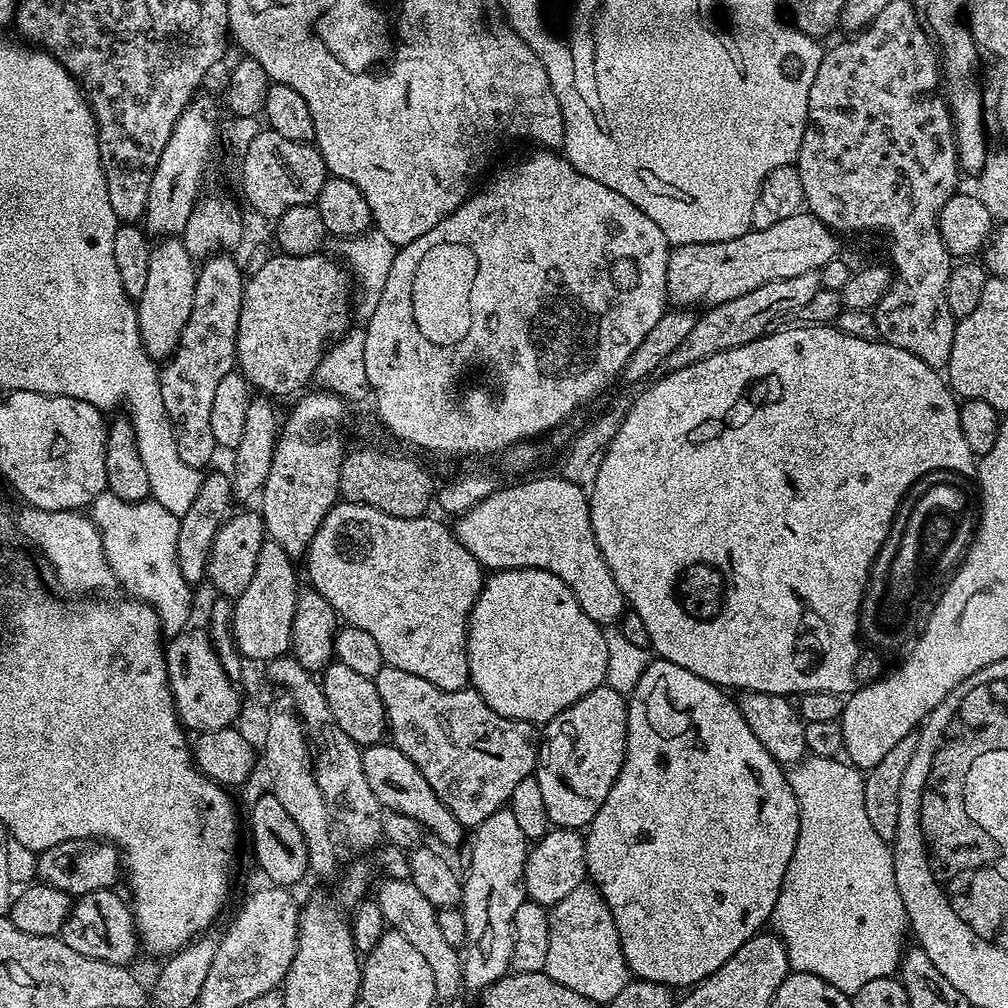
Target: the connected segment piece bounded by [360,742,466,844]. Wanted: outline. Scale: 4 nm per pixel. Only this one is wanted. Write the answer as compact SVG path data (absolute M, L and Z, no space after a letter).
M381 742L367 745L361 751L360 757L362 774L366 774L366 782L370 782L374 798L378 798L380 805L389 813L397 812L398 815L421 824L426 831L433 832L444 844L456 844L466 835L464 825L458 822L458 818L454 818L454 814L444 805L442 798L434 794L430 782L422 778L422 770L418 770L418 766L414 766L414 762L410 762L410 758L406 758L406 754L402 754L402 750L398 750L395 744Z

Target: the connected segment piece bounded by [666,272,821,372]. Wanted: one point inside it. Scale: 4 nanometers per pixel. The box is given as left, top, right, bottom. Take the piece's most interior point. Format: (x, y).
(722, 326)

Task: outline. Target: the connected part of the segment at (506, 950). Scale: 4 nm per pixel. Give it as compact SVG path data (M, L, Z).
M511 810L490 814L474 830L468 877L462 880L462 911L466 918L466 942L462 949L464 988L483 993L485 988L507 976L512 968L512 923L518 906L526 899L524 867L530 841L522 834Z

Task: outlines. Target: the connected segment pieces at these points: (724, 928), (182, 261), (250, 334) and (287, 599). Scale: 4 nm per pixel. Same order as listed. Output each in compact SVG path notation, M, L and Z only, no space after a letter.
M653 659L646 666L642 678L638 678L638 686L634 686L627 697L626 754L622 770L614 786L610 786L610 794L606 794L602 810L594 814L584 836L588 874L591 883L595 884L610 906L610 914L620 935L620 945L624 948L629 973L637 980L664 984L673 990L688 990L702 983L707 976L714 974L714 970L718 970L718 966L726 963L751 936L756 935L771 921L786 866L798 842L800 811L785 769L769 754L766 746L762 746L762 742L754 738L754 730L746 726L746 718L742 718L739 703L728 696L731 695L720 685L706 682L706 678L698 678L698 674L690 674L690 670L674 666L674 662Z
M164 238L153 247L146 287L135 305L142 346L154 362L167 360L180 344L182 330L186 330L186 318L190 318L190 310L194 310L197 271L197 261L186 250L183 239Z
M272 254L261 269L251 273L244 281L242 314L238 314L236 363L240 375L257 393L269 398L292 395L295 397L303 393L309 387L307 384L313 383L318 366L329 345L337 340L343 340L350 331L348 323L352 320L352 312L354 316L353 277L339 259L331 260L324 255Z
M265 539L258 552L258 566L254 568L254 579L250 586L235 597L232 606L232 637L237 650L245 661L264 660L271 662L285 655L292 646L292 627L296 609L296 568L293 557L278 546L278 542Z

